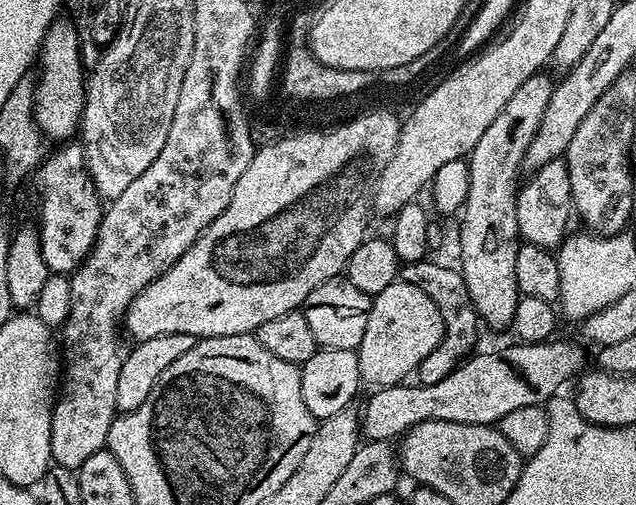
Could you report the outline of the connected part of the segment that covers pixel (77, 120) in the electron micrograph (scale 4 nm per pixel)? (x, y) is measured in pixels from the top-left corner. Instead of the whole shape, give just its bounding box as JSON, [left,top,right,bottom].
[33,19,87,143]

